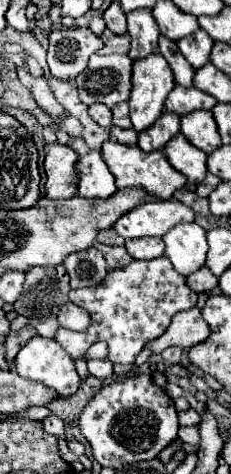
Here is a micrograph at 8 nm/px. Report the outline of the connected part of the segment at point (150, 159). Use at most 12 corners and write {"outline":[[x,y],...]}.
{"outline":[[114,139],[102,145],[118,189],[170,199],[186,177],[162,151]]}

